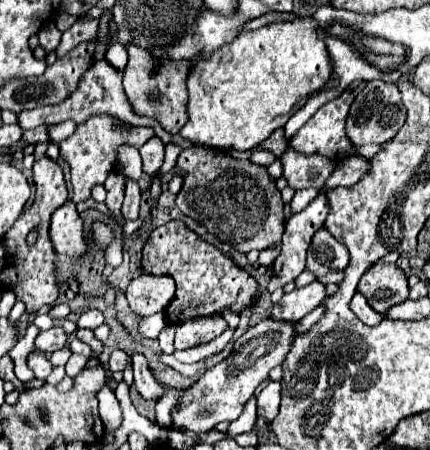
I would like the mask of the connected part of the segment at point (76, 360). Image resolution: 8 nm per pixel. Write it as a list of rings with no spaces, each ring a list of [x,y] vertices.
[[[72,354],[70,356],[70,360],[66,362],[66,374],[70,376],[70,378],[74,378],[84,366],[86,366],[86,362],[88,362],[88,358],[84,358],[84,356],[80,356],[80,354]]]

